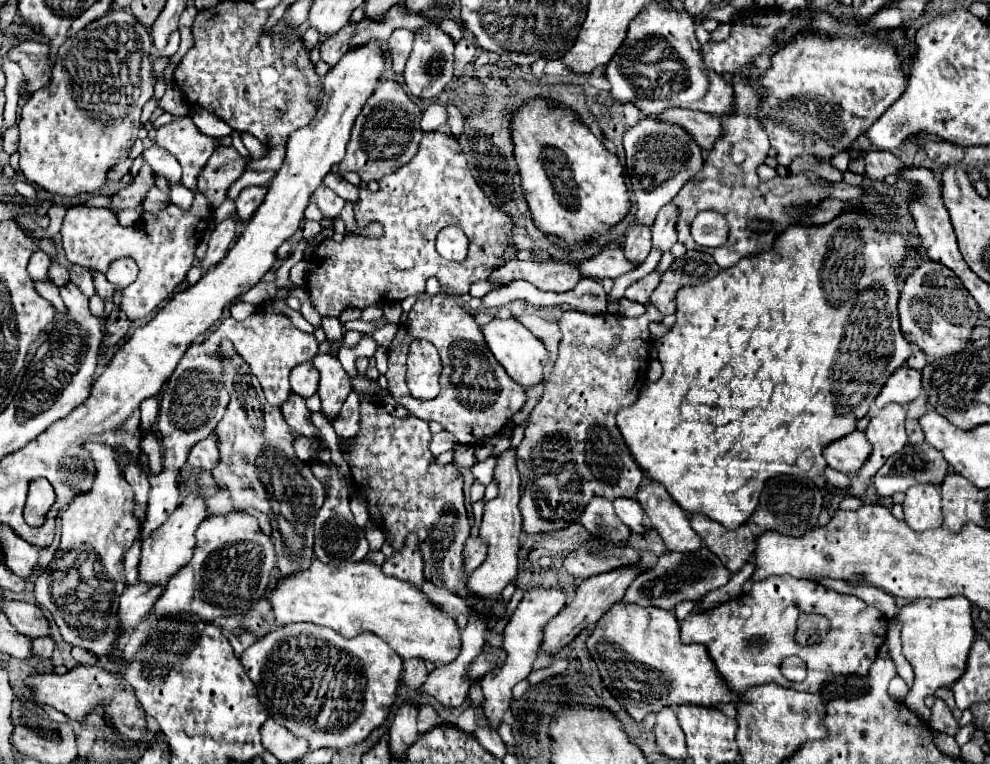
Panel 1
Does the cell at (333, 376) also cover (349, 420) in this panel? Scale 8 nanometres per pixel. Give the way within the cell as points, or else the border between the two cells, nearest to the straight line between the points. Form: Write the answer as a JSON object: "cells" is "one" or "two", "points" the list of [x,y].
{"cells":"two","points":[[332,423],[334,421],[337,421],[337,418],[340,416],[343,404],[345,403],[347,396],[349,396],[349,394],[351,394],[352,391]]}

